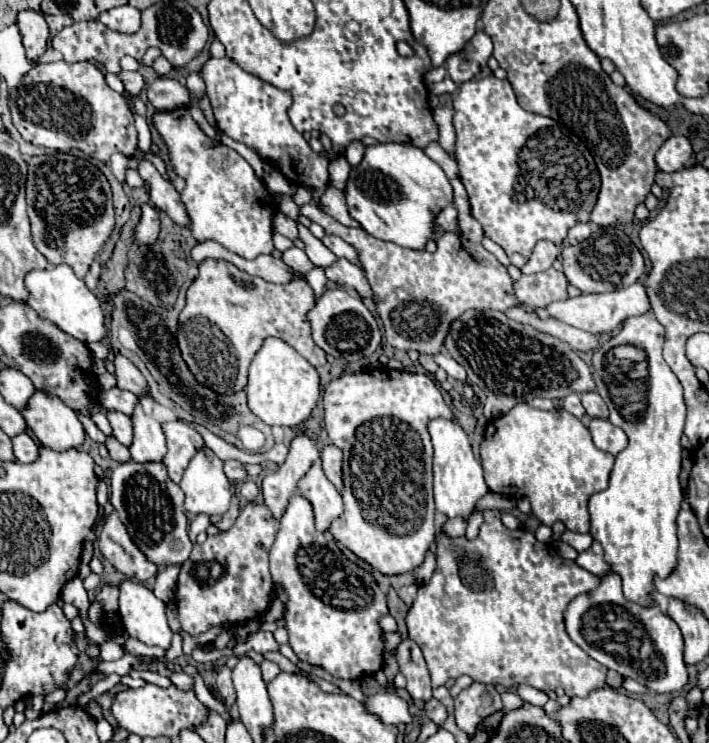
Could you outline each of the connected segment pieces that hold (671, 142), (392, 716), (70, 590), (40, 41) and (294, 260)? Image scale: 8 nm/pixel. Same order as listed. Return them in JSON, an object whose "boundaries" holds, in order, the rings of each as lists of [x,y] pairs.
{"boundaries":[[[[677,134],[677,136],[671,136],[663,142],[663,146],[659,148],[659,152],[655,156],[655,162],[657,162],[659,170],[675,172],[687,164],[691,154],[693,154],[691,138]]],[[[377,692],[375,696],[369,696],[365,702],[367,710],[377,714],[385,724],[409,724],[413,718],[409,714],[409,706],[405,700],[401,700],[397,694],[391,692]]],[[[73,578],[73,580],[69,580],[69,582],[63,586],[63,590],[61,590],[61,600],[73,602],[73,604],[79,608],[79,612],[81,612],[83,616],[87,616],[89,598],[87,598],[87,592],[85,592],[85,588],[83,588],[81,578]]],[[[23,10],[17,14],[17,26],[23,36],[27,58],[37,60],[45,52],[47,38],[49,38],[49,28],[43,14],[35,10]]],[[[291,246],[289,250],[283,252],[283,262],[285,262],[289,268],[293,268],[293,270],[297,270],[297,272],[301,272],[301,274],[307,274],[307,272],[313,268],[313,264],[311,264],[311,260],[307,258],[307,254],[305,254],[303,250],[295,248],[295,246]]]]}

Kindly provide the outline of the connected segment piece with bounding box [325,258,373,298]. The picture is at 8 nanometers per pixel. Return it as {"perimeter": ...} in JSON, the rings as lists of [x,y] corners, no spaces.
{"perimeter":[[[339,258],[331,268],[325,268],[325,274],[329,280],[341,284],[341,286],[349,286],[353,290],[359,292],[359,296],[373,296],[371,294],[371,288],[365,280],[365,274],[363,274],[363,268],[359,264],[353,264],[349,262],[347,258]]]}

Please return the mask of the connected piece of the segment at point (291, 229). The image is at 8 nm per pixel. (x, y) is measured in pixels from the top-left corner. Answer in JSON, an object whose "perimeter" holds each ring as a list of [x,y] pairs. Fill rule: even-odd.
{"perimeter":[[[277,212],[275,218],[273,218],[273,230],[287,236],[289,240],[297,238],[297,224],[291,218],[287,218],[285,214],[281,214],[281,212]]]}

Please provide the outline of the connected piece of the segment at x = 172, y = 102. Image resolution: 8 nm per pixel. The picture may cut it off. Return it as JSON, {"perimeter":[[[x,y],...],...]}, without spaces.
{"perimeter":[[[161,76],[147,86],[147,98],[161,112],[173,110],[185,106],[185,86],[173,78]]]}

